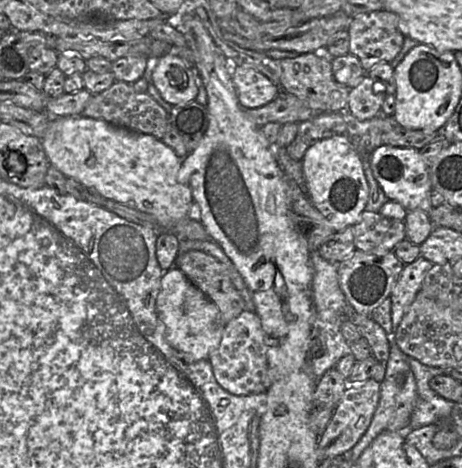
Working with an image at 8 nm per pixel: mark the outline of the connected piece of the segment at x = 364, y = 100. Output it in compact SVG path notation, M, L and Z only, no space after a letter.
M366 72L360 84L350 89L346 111L360 121L372 119L381 113L384 98L383 91L374 91L374 81Z

